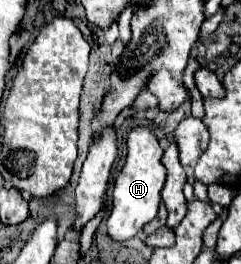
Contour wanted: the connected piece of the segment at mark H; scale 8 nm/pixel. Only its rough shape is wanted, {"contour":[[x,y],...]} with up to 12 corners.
{"contour":[[148,128],[128,134],[114,180],[108,236],[128,242],[160,206],[162,148]]}

